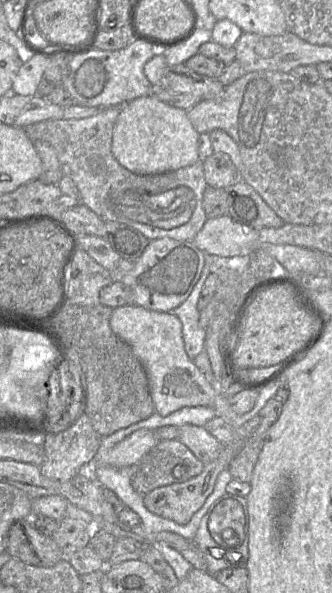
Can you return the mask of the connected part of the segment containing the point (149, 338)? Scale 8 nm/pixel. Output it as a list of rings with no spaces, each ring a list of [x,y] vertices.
[[[128,304],[113,309],[110,327],[117,337],[129,345],[143,365],[157,414],[167,416],[184,407],[206,406],[215,411],[215,416],[223,418],[232,426],[239,415],[231,409],[229,398],[221,392],[216,392],[187,355],[182,323],[177,316],[169,312],[156,312],[135,304]]]

